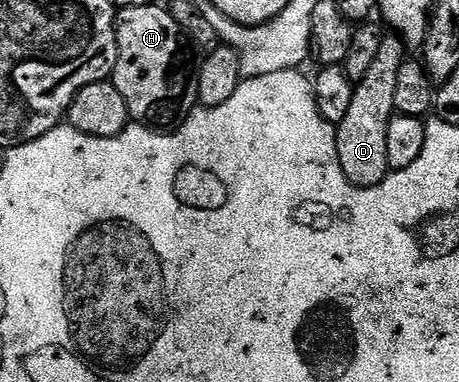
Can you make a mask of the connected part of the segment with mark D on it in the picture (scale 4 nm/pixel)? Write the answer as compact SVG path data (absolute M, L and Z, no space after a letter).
M395 35L383 37L380 50L368 72L361 75L355 85L349 112L342 122L337 123L337 156L346 179L354 186L375 186L384 179L387 164L387 126L395 113L395 86L402 63L405 47Z

